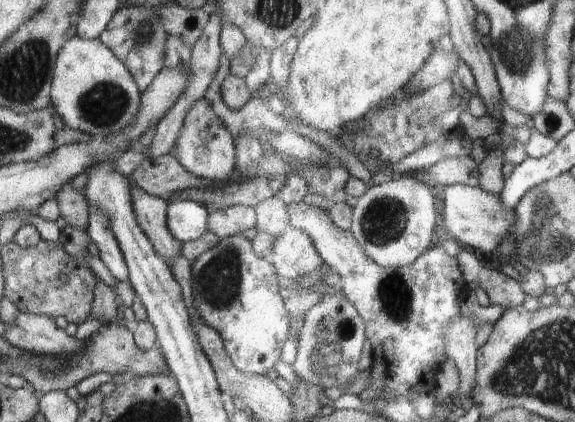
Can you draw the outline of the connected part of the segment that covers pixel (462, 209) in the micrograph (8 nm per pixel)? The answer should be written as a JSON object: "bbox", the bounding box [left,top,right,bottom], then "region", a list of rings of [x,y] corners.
{"bbox":[444,185,514,258],"region":[[[448,185],[444,190],[444,218],[450,236],[454,236],[458,242],[466,244],[486,258],[495,254],[499,249],[499,242],[503,241],[514,225],[513,212],[514,210],[504,210],[502,199],[480,186]]]}

